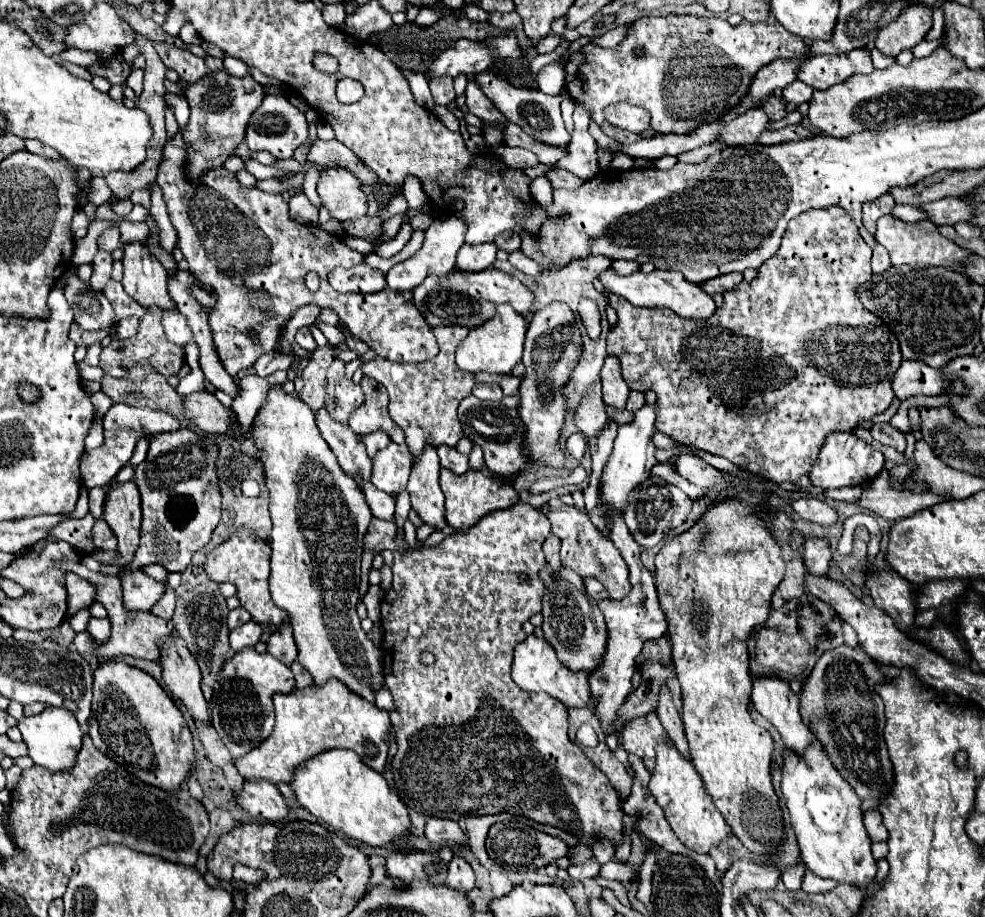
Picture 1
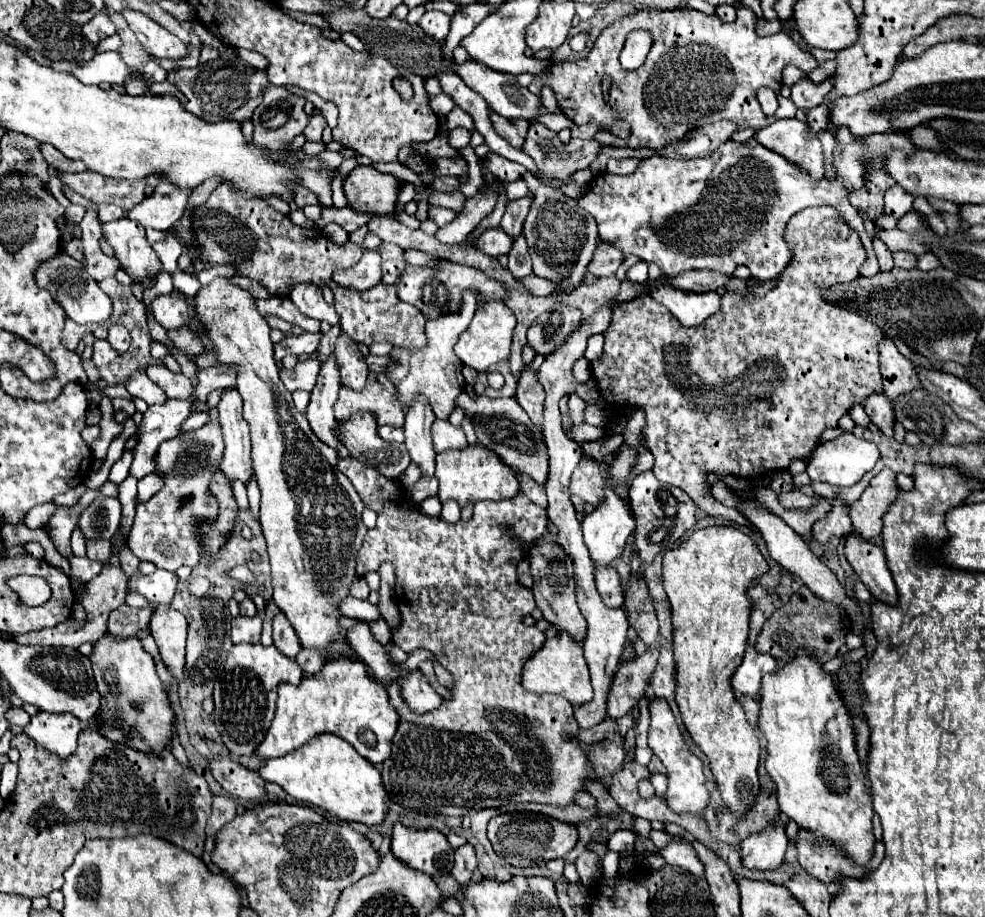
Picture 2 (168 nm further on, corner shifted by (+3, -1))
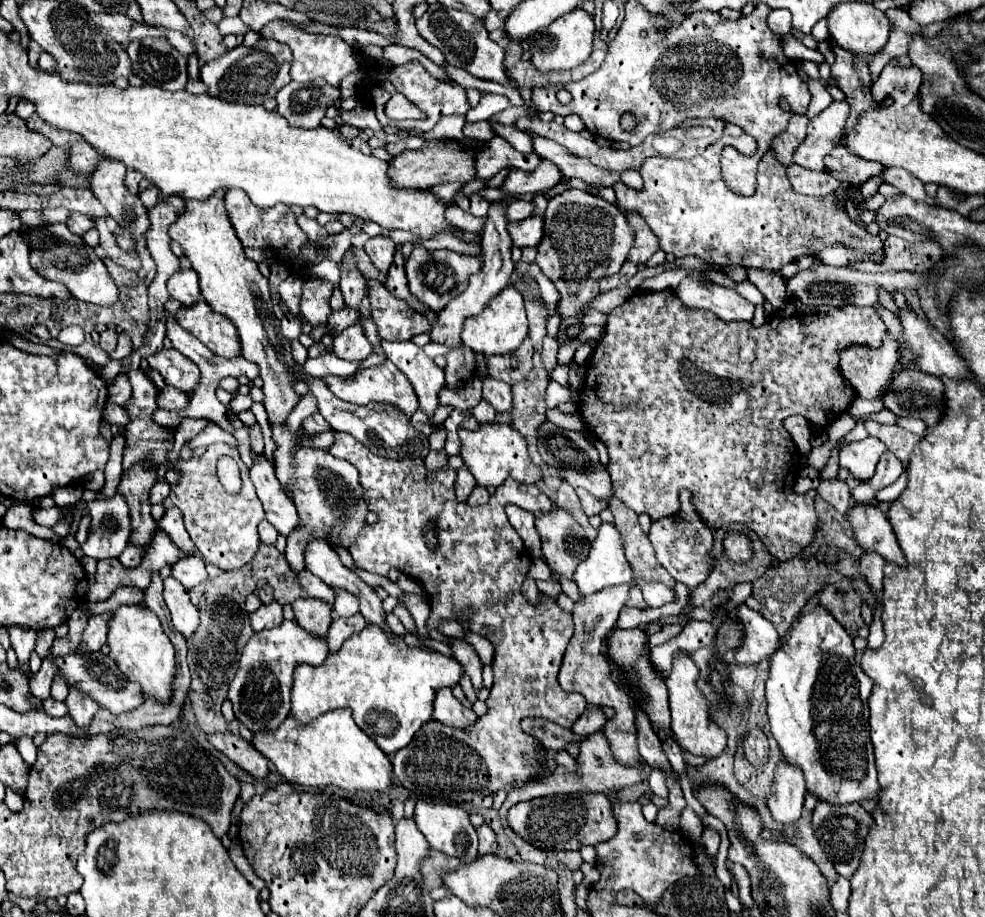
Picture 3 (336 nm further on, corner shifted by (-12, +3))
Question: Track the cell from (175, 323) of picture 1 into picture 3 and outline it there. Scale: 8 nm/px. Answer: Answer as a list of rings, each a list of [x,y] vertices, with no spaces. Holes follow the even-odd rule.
[[[180,269],[176,277],[170,277],[168,293],[172,299],[180,301],[182,307],[192,307],[200,299],[200,285],[196,273],[192,269]]]

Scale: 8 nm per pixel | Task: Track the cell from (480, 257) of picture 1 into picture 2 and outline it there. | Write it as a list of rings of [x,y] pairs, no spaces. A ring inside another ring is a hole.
[[[493,227],[481,233],[481,237],[477,239],[477,249],[481,249],[483,253],[491,255],[491,257],[499,257],[499,255],[507,255],[509,249],[513,247],[513,237],[509,237],[503,229]]]

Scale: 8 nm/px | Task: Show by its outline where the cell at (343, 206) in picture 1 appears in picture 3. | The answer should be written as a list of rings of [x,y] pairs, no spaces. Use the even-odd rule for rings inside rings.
[[[430,141],[418,151],[404,151],[400,157],[392,159],[390,169],[388,169],[388,177],[396,189],[420,189],[420,191],[426,191],[434,185],[448,183],[448,181],[466,183],[476,177],[474,157],[470,151],[464,151],[462,141],[454,141],[454,143]]]

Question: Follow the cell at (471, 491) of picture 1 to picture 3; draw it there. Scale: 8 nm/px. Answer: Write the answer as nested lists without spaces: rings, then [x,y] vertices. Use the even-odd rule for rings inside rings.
[[[482,425],[478,431],[458,431],[462,447],[460,447],[460,457],[464,461],[464,467],[474,475],[476,485],[480,487],[498,487],[502,485],[508,477],[512,477],[518,483],[538,483],[542,479],[540,469],[530,461],[528,451],[526,451],[526,441],[524,437],[512,429],[510,425]]]

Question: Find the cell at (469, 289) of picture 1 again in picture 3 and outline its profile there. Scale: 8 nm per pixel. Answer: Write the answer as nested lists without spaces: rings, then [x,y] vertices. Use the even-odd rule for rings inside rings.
[[[414,243],[412,255],[406,259],[406,275],[408,275],[410,293],[434,313],[444,309],[444,305],[448,305],[448,301],[456,299],[466,289],[468,277],[472,273],[480,273],[480,269],[482,269],[480,257],[456,253],[456,251],[450,251],[450,249],[426,251],[418,243]]]

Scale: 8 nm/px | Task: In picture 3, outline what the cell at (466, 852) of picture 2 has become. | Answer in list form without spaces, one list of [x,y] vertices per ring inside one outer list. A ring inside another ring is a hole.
[[[484,823],[482,827],[478,827],[478,841],[480,841],[480,847],[478,847],[478,857],[484,857],[484,855],[490,855],[496,851],[498,843],[496,843],[496,835],[494,831]]]

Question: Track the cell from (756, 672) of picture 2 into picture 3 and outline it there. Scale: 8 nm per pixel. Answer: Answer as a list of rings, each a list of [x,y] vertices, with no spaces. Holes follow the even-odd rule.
[[[740,605],[734,615],[746,631],[744,645],[734,653],[738,665],[758,665],[762,659],[780,649],[780,635],[776,633],[774,625],[760,613],[748,609],[746,605]]]

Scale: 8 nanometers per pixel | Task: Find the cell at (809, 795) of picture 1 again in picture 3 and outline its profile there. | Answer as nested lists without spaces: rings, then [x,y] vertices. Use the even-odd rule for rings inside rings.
[[[814,607],[814,609],[804,609],[804,613],[798,617],[792,637],[788,641],[782,641],[780,649],[770,657],[770,677],[766,681],[766,703],[768,703],[768,719],[772,727],[772,735],[782,751],[782,757],[786,763],[798,767],[804,773],[806,779],[806,791],[818,797],[818,801],[826,801],[828,805],[852,805],[852,803],[862,803],[866,799],[878,799],[882,793],[882,787],[878,783],[878,771],[874,765],[874,753],[872,753],[872,741],[868,737],[868,697],[872,691],[872,679],[862,671],[862,667],[856,663],[856,651],[852,647],[852,639],[848,633],[840,627],[840,623],[828,613],[824,607]]]

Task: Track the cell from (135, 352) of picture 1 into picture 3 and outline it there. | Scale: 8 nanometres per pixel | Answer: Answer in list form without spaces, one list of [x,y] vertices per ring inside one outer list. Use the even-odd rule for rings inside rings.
[[[106,329],[102,335],[100,335],[100,347],[106,351],[106,353],[112,353],[116,349],[116,343],[118,343],[118,333],[114,329]]]

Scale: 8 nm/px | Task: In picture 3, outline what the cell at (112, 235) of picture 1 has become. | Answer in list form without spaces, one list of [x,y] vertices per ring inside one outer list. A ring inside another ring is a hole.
[[[128,169],[126,171],[126,177],[124,177],[124,185],[126,189],[132,193],[132,195],[138,195],[138,183],[142,179],[142,173],[136,173],[134,169]]]

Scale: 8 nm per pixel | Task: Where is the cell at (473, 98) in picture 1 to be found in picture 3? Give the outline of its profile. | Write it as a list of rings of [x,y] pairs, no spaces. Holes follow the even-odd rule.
[[[528,133],[528,137],[532,139],[534,153],[552,161],[566,177],[578,177],[578,179],[586,181],[588,185],[614,185],[620,179],[618,171],[602,169],[602,167],[590,163],[588,159],[570,153],[564,145],[552,141],[552,139],[540,137],[536,133]]]

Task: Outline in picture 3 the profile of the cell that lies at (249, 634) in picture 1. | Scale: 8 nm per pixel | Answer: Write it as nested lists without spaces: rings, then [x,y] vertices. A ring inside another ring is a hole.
[[[272,601],[270,605],[260,605],[260,609],[250,613],[250,621],[252,621],[252,629],[254,631],[272,629],[272,627],[280,625],[284,621],[282,619],[282,607],[280,607],[280,603]]]

